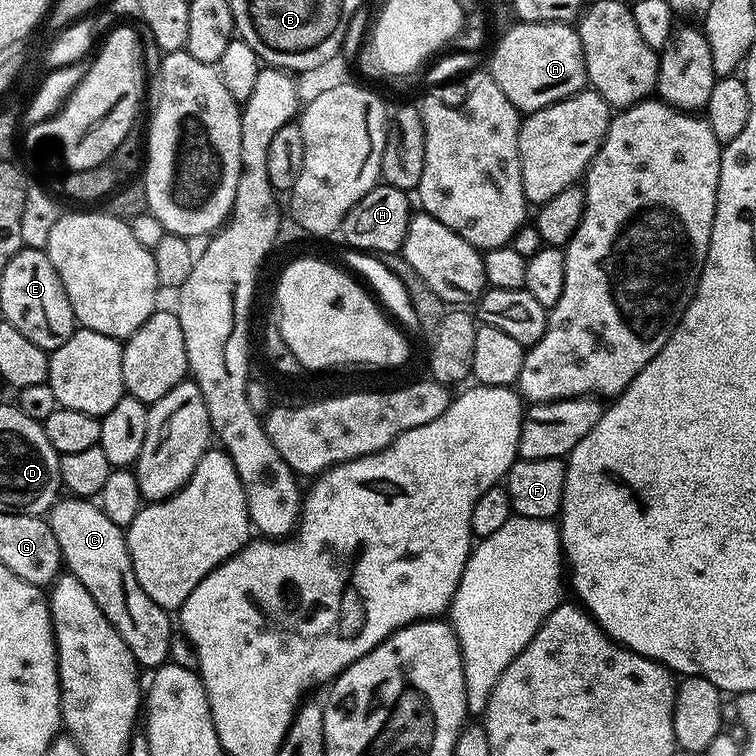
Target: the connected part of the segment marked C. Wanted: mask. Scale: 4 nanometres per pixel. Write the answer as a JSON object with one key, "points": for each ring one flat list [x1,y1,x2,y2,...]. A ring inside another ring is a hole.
{"points":[[83,497,59,499,49,509,46,519,58,541,67,571,90,591,90,596,98,603,110,626,118,630,122,642,126,642,130,654,134,654,137,665,144,670,155,670,161,664,169,663,174,620,168,617,171,616,169,609,158,606,158,602,154,602,150,594,139,586,125,531,111,522,99,505]]}

